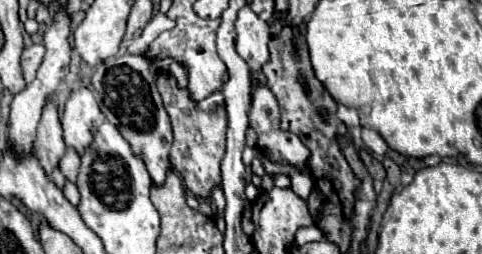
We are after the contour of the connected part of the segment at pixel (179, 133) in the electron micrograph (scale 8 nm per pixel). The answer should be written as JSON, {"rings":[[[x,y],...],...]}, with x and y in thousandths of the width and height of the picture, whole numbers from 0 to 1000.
{"rings":[[[334,283],[326,299],[326,346],[338,386],[338,417],[355,465],[359,496],[359,575],[355,575],[355,654],[376,701],[396,764],[409,780],[434,780],[438,740],[459,717],[459,630],[467,614],[467,512],[471,465],[450,457],[446,433],[421,441],[409,402],[392,378],[388,346],[371,346],[363,299]]]}

